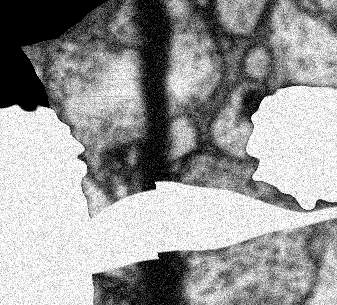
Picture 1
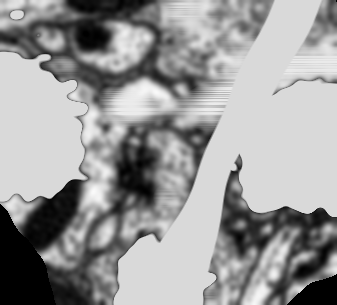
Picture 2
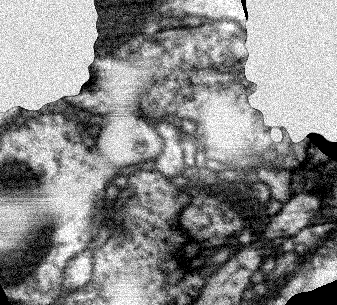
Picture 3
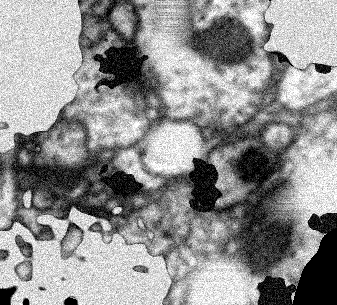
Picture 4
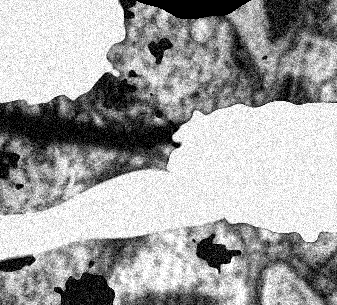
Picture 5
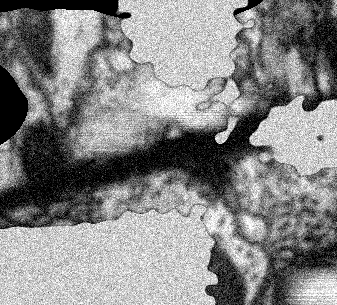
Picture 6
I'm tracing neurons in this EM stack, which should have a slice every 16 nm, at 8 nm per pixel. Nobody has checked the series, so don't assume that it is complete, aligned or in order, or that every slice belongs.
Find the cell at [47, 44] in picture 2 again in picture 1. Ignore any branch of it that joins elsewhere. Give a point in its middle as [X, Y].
[255, 64]

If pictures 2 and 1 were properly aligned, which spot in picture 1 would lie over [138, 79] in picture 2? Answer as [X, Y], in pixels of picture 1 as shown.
[197, 140]

